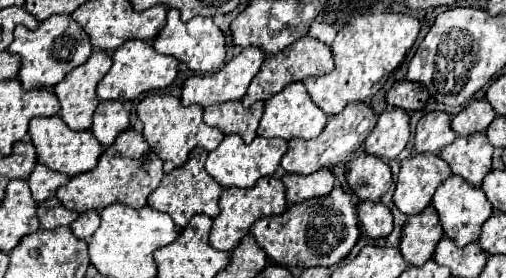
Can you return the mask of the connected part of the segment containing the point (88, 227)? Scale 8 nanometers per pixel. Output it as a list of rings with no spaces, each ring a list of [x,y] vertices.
[[[87,211],[87,213],[83,213],[83,215],[77,217],[77,221],[71,225],[71,231],[73,231],[73,235],[75,235],[77,239],[87,241],[87,239],[97,231],[99,223],[101,223],[99,213],[97,213],[97,211]]]

